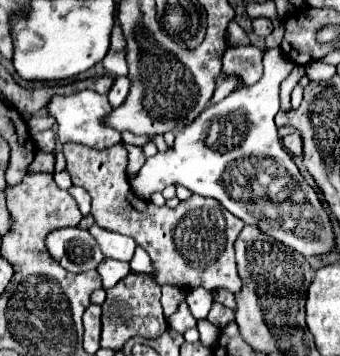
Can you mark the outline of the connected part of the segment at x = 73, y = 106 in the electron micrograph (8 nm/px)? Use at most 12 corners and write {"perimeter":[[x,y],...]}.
{"perimeter":[[94,90],[54,96],[62,144],[78,142],[100,150],[120,142],[104,126],[112,112]]}

